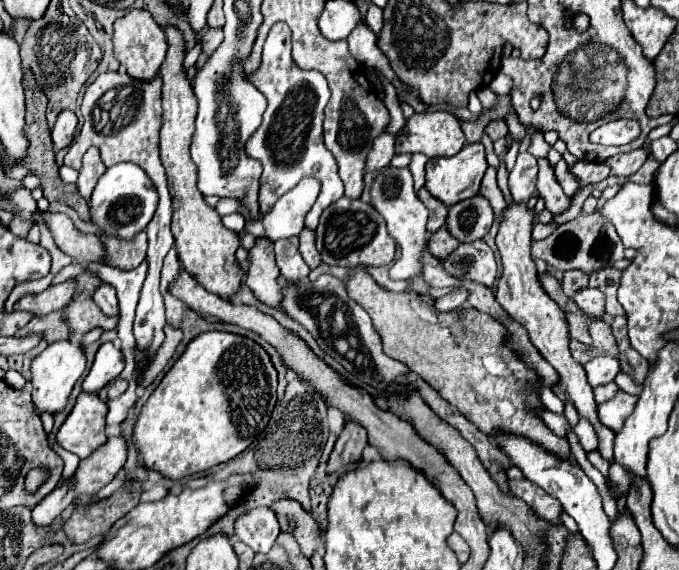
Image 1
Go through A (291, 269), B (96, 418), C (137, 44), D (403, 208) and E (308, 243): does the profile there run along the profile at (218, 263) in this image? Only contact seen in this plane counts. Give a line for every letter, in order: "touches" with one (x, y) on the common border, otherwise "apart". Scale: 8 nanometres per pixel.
A: apart
B: apart
C: touches (166, 51)
D: apart
E: apart

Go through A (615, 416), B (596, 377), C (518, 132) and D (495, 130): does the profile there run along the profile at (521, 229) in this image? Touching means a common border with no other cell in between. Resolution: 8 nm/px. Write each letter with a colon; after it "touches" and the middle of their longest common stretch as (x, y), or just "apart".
A: touches (603, 423)
B: touches (587, 376)
C: apart
D: apart

